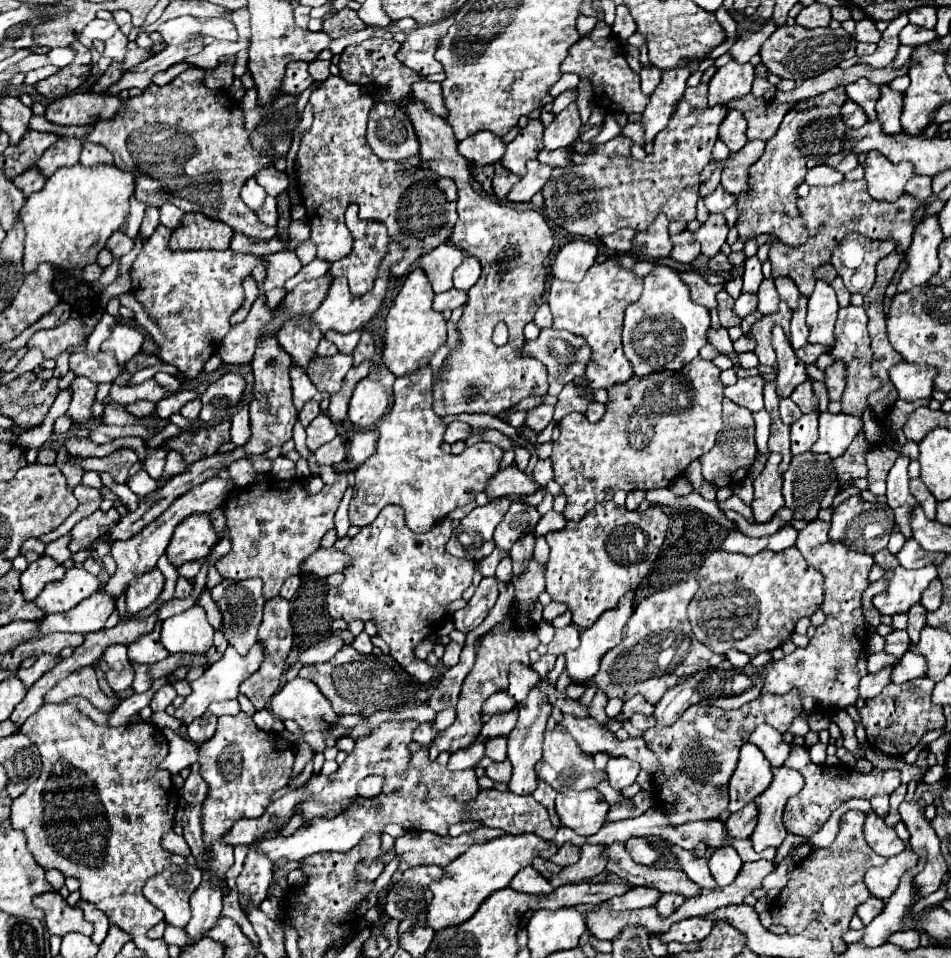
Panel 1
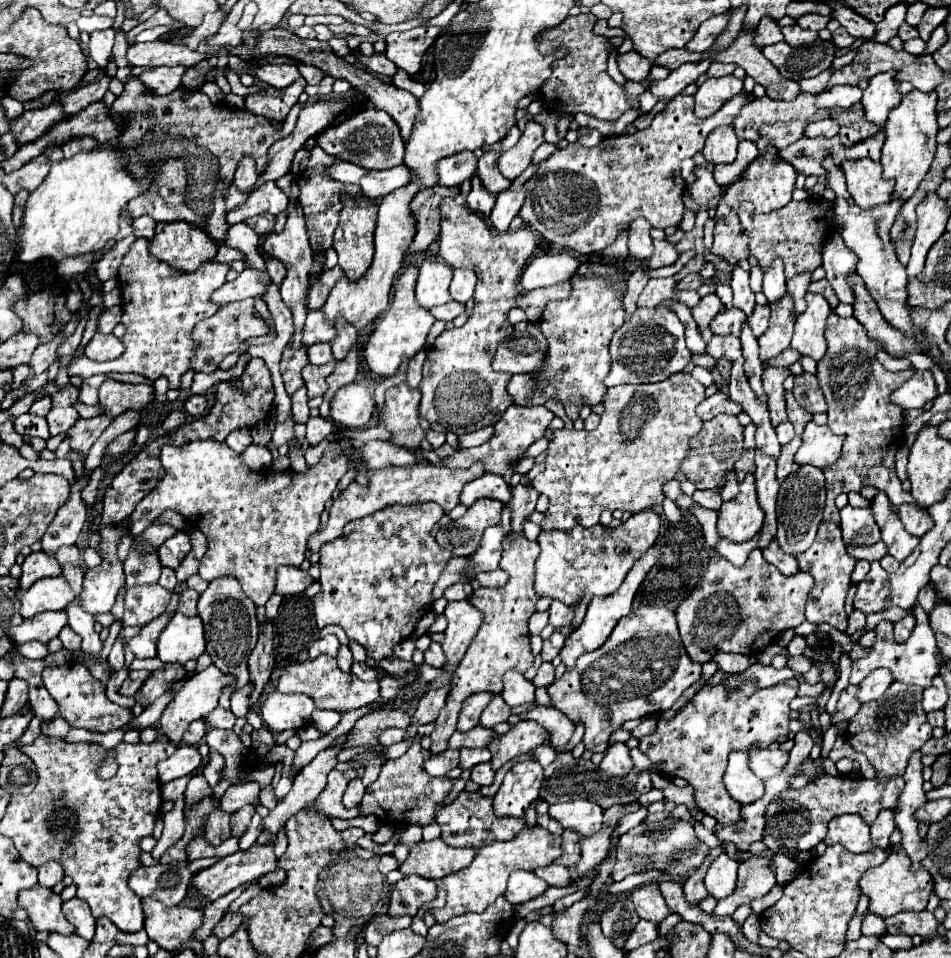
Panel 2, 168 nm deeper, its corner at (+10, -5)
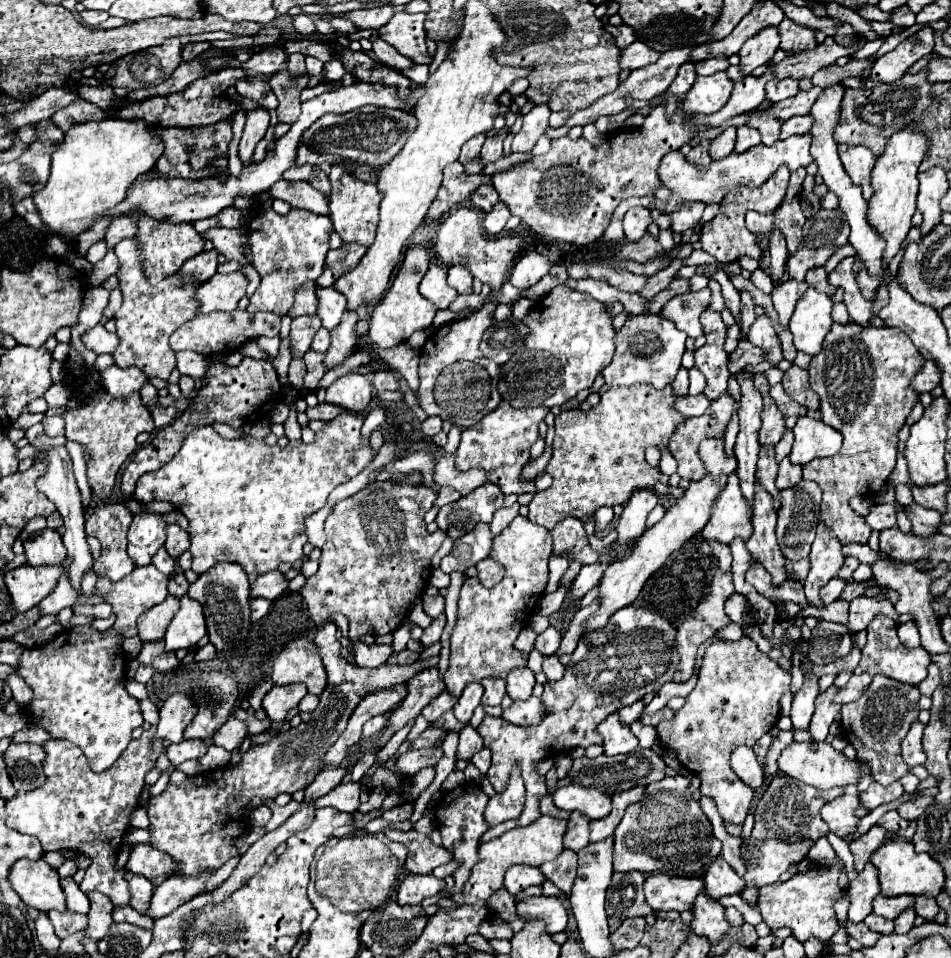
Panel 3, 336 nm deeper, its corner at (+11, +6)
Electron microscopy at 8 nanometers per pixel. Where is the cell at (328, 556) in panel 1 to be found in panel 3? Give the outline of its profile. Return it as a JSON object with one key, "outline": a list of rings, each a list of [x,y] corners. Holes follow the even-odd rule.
{"outline":[[[272,570],[272,572],[260,574],[260,576],[250,584],[250,598],[274,600],[274,598],[278,598],[286,588],[288,588],[288,580],[284,578],[284,574],[278,572],[278,570]]]}

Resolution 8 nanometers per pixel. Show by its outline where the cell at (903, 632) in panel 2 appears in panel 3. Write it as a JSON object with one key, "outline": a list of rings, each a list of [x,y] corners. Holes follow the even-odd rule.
{"outline":[[[916,622],[900,624],[898,626],[898,636],[900,636],[900,642],[908,648],[920,646],[920,634],[918,634],[918,628],[916,628]]]}

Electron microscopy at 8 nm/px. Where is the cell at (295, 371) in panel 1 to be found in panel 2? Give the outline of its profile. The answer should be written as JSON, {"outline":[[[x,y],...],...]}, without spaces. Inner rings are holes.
{"outline":[[[287,345],[285,351],[283,351],[283,359],[281,359],[281,375],[283,375],[285,389],[287,389],[289,395],[293,395],[303,385],[301,369],[305,365],[307,365],[307,351],[305,351],[305,347],[295,351],[295,349],[291,349]]]}

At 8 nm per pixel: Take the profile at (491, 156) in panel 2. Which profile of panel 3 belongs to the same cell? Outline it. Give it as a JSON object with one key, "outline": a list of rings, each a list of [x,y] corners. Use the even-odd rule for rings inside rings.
{"outline":[[[500,132],[500,134],[496,134],[496,136],[488,136],[486,138],[486,142],[484,142],[484,146],[482,146],[482,160],[486,162],[486,164],[490,164],[490,162],[496,162],[498,158],[502,158],[502,142],[504,142],[504,132]]]}

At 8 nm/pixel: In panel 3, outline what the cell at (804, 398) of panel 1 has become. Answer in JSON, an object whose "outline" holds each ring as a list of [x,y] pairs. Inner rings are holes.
{"outline":[[[782,384],[772,386],[772,388],[770,388],[770,396],[772,396],[774,404],[780,408],[780,412],[782,412],[782,416],[784,416],[784,420],[786,420],[786,428],[792,428],[792,426],[796,424],[796,420],[798,420],[800,416],[806,416],[806,412],[808,412],[804,406],[796,404],[796,402],[784,392]]]}

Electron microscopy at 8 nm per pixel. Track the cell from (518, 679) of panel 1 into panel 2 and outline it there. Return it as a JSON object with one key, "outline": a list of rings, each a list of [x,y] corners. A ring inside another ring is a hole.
{"outline":[[[507,671],[503,675],[503,685],[505,687],[501,691],[501,697],[509,707],[517,707],[535,699],[535,685],[517,671]]]}

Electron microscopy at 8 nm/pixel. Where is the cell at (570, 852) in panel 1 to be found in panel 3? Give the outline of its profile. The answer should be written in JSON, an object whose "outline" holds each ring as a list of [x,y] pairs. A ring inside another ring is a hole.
{"outline":[[[572,812],[568,820],[568,832],[564,836],[564,846],[578,852],[582,850],[590,840],[588,840],[588,816],[582,816],[582,812]]]}

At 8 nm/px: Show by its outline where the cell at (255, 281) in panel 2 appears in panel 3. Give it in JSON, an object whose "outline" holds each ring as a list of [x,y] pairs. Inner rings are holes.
{"outline":[[[240,272],[214,274],[208,282],[200,284],[196,290],[196,300],[200,302],[198,314],[208,312],[230,312],[238,306],[240,298],[246,294],[248,280]]]}

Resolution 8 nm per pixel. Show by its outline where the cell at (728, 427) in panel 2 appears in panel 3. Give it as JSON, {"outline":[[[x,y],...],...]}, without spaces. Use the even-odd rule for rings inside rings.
{"outline":[[[724,392],[724,396],[716,398],[710,404],[706,414],[686,418],[672,434],[668,450],[678,462],[678,474],[682,480],[700,480],[704,476],[706,470],[702,460],[698,458],[698,444],[704,438],[724,436],[732,416],[732,404],[734,398],[728,392]]]}

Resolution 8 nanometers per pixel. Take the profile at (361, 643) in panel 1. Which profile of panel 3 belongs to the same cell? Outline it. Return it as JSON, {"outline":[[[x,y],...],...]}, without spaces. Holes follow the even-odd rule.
{"outline":[[[420,646],[420,650],[418,652],[410,652],[410,650],[402,650],[398,656],[394,656],[394,658],[390,658],[388,662],[390,664],[412,664],[412,662],[416,662],[418,660],[418,656],[422,654],[422,650],[424,650],[424,646]]]}

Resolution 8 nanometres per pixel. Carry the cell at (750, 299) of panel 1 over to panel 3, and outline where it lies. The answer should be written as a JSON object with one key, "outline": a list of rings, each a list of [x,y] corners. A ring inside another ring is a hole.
{"outline":[[[708,308],[700,316],[700,324],[704,328],[706,344],[694,352],[696,356],[696,368],[706,378],[704,394],[710,400],[716,400],[720,394],[726,392],[726,384],[730,378],[728,372],[728,354],[724,352],[724,338],[726,338],[726,326],[720,318],[720,312],[714,312]]]}

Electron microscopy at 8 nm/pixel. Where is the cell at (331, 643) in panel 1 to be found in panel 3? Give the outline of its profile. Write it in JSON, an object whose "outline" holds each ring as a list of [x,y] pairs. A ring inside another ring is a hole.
{"outline":[[[326,622],[314,636],[312,640],[320,652],[320,658],[324,660],[324,668],[326,668],[326,688],[320,694],[320,704],[316,706],[316,710],[310,714],[310,722],[300,722],[296,728],[290,728],[288,732],[280,732],[274,734],[274,738],[266,744],[258,744],[252,746],[238,764],[228,764],[216,772],[202,772],[198,776],[186,778],[182,784],[168,784],[166,790],[158,796],[150,796],[148,800],[148,832],[150,832],[150,846],[170,854],[178,864],[180,864],[180,874],[184,876],[198,876],[200,872],[210,872],[210,870],[218,870],[222,868],[232,856],[238,856],[238,848],[234,846],[234,842],[240,838],[240,822],[248,822],[250,812],[258,806],[264,806],[266,800],[274,800],[278,794],[286,792],[286,794],[294,794],[296,790],[304,790],[308,784],[312,784],[312,768],[316,768],[316,764],[320,764],[320,756],[324,756],[324,752],[328,752],[328,748],[338,740],[340,732],[344,732],[346,724],[348,724],[348,716],[352,716],[356,704],[370,694],[372,690],[382,690],[382,688],[390,688],[394,684],[402,684],[408,682],[412,676],[416,676],[416,672],[422,672],[424,668],[430,666],[438,666],[440,656],[430,656],[426,660],[416,660],[414,664],[406,664],[406,666],[398,666],[398,664],[382,664],[378,668],[364,668],[364,670],[356,670],[354,664],[348,664],[342,656],[340,656],[340,640],[336,638],[336,626],[332,622]]]}

